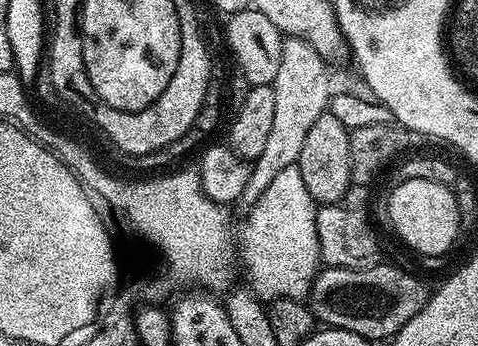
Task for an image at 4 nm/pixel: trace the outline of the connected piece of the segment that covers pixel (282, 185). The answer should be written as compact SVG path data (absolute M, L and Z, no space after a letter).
M296 165L280 171L275 181L267 185L267 189L248 211L249 216L241 227L241 263L245 266L246 277L249 278L248 286L262 301L304 300L313 287L313 278L322 266L322 261L317 236L317 207L311 193L307 193L307 185L303 185L303 173L299 173Z

